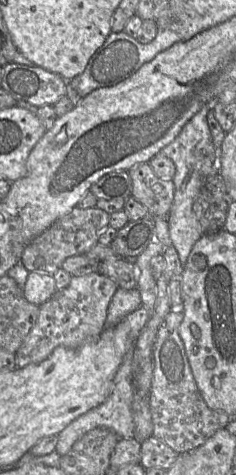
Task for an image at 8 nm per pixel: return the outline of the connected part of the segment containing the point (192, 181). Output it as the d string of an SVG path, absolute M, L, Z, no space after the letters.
M212 105L203 106L184 125L174 141L159 152L170 158L176 167L175 176L172 179L175 186L174 200L168 216L168 222L172 245L177 250L180 262L184 267L193 246L205 234L193 211L193 204L198 198L206 178L209 175L220 173L220 160L216 157L212 135L207 122L207 114L210 109L212 109Z

